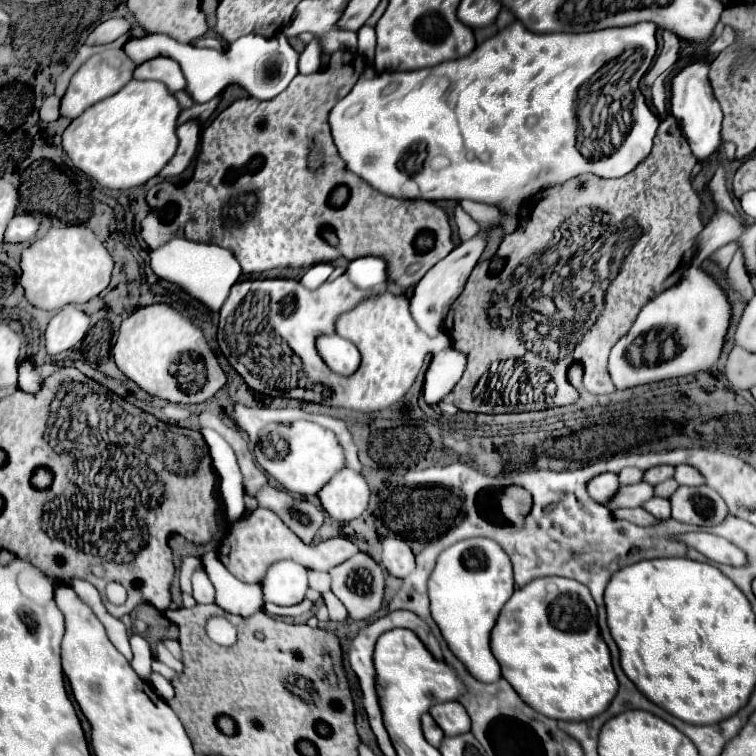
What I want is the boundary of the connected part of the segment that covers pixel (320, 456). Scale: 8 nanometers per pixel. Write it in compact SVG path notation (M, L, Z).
M298 420L292 426L280 424L266 428L262 432L262 440L254 450L258 464L274 476L288 492L296 494L318 494L330 478L340 472L346 466L344 450L336 440L336 434L332 430L326 430L314 422Z

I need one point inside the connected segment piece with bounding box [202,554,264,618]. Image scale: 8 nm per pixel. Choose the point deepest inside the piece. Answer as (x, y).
(235, 597)

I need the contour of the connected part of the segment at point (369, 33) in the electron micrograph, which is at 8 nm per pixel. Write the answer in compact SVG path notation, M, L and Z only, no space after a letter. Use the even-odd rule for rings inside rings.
M362 26L358 30L358 52L372 50L372 44L376 44L376 34L372 26Z

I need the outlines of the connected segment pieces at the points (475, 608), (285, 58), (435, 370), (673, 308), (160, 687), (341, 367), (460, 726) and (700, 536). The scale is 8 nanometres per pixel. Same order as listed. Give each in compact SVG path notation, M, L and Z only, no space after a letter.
M466 538L446 548L438 556L428 580L432 618L440 626L452 652L482 682L496 682L496 678L500 678L500 664L490 650L490 632L512 592L512 562L492 538Z
M278 32L272 38L248 34L232 42L222 52L212 50L212 48L198 48L192 44L182 44L166 34L148 34L144 38L132 38L124 46L124 50L136 64L142 64L150 60L152 56L168 56L176 60L178 64L182 64L182 72L188 80L186 90L196 102L208 102L214 96L222 94L232 84L244 88L250 96L258 100L268 100L285 90L298 74L299 54L296 54L296 50L288 44L282 32Z
M446 348L432 358L424 382L424 398L430 406L436 406L438 402L444 400L446 394L452 392L452 388L460 382L466 364L468 364L466 354L454 348Z
M692 266L676 286L668 288L640 310L634 326L612 348L612 382L618 390L626 390L712 368L722 354L730 322L732 304L724 288L700 266Z
M151 672L149 681L155 692L165 701L168 701L174 697L175 691L172 686L172 682L164 678L162 674Z
M338 334L322 336L320 342L318 342L318 350L320 350L320 356L324 358L324 362L336 374L352 376L358 370L358 366L360 366L358 348L350 340L340 338Z
M442 702L430 708L432 718L444 730L446 736L464 734L470 730L470 716L460 702Z
M694 532L694 534L686 534L684 542L718 564L730 564L730 566L748 564L746 554L738 546L734 546L732 542L728 542L720 536L714 536L708 532Z

